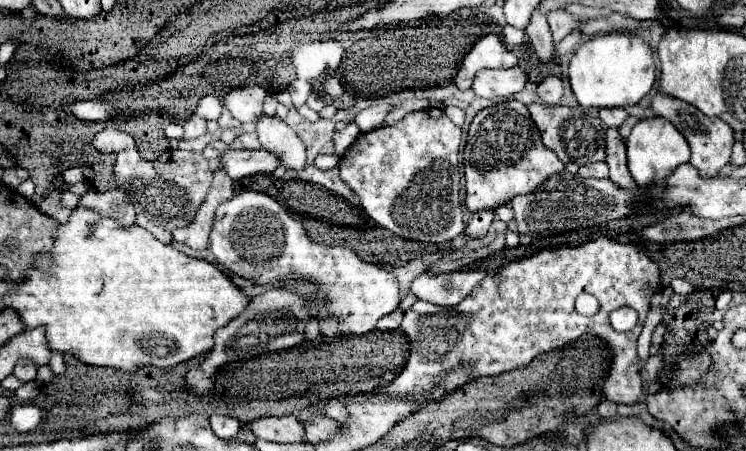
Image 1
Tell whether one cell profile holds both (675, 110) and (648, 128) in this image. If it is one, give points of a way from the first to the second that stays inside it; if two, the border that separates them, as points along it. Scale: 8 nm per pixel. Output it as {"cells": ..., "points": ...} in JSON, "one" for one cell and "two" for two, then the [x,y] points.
{"cells":"two","points":[[656,116],[667,119],[678,130],[683,131],[691,150],[689,163]]}

